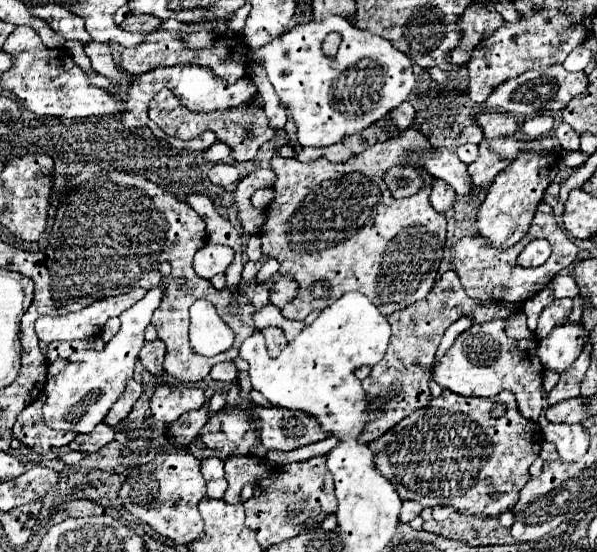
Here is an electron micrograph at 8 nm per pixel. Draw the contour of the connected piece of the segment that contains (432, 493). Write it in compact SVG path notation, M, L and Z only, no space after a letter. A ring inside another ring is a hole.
M445 389L441 397L431 399L431 405L429 405L429 407L415 411L411 417L403 419L395 429L391 429L389 433L385 433L379 441L371 443L371 449L375 451L375 465L377 465L377 469L379 469L391 483L397 481L395 489L399 491L399 497L401 497L401 499L417 501L417 503L421 503L423 507L453 505L453 507L455 507L457 511L461 511L461 513L469 513L469 515L481 515L481 513L487 515L487 513L489 513L491 517L495 517L495 515L505 513L505 511L511 511L511 509L515 507L515 503L517 503L517 499L519 499L521 487L523 487L523 485L529 481L529 477L531 477L531 475L529 475L529 465L539 457L539 449L541 449L541 447L539 447L539 437L541 437L541 441L543 441L543 435L541 435L541 431L539 431L539 425L537 425L535 421L525 419L525 417L519 413L515 395L511 395L509 391L503 391L503 393L499 393L499 395L495 395L495 397L491 397L491 399L481 399L481 397L455 395L455 393L451 393L451 391ZM495 403L505 403L505 405L507 405L507 413L505 413L503 417L499 417L499 419L493 419L493 417L489 415L489 411L491 411L491 407L493 407Z

